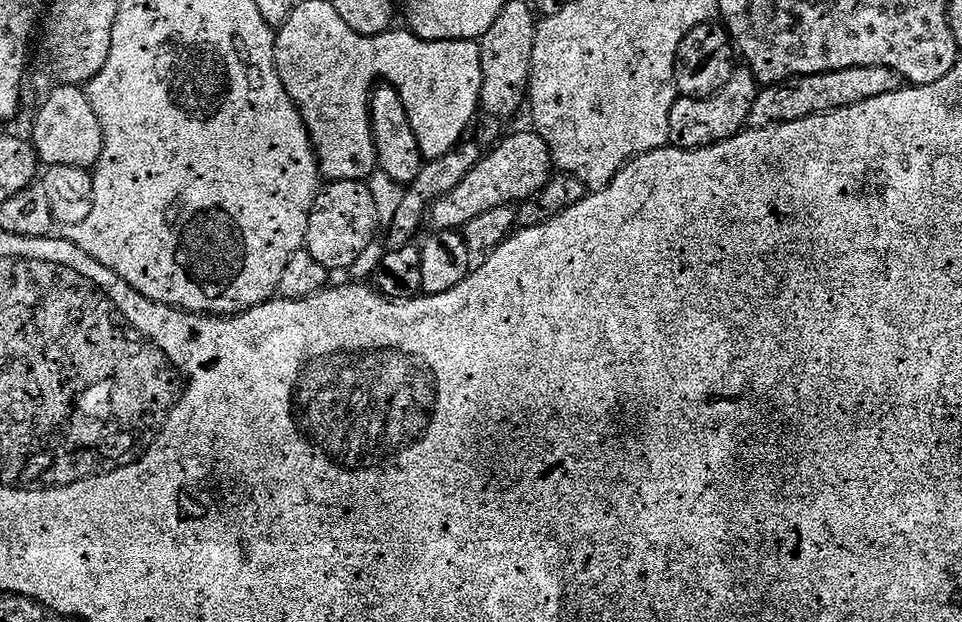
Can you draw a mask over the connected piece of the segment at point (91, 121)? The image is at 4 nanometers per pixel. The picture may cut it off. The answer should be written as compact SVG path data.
M83 87L61 88L40 108L36 125L32 128L30 143L40 157L41 165L54 168L95 169L104 149L104 131L94 114L94 106L88 100Z

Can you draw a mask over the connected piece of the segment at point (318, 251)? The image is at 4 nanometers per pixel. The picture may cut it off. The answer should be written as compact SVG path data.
M334 180L325 183L316 194L308 215L304 248L326 269L347 270L357 261L362 250L377 239L376 228L381 227L378 206L374 204L367 183L363 180Z

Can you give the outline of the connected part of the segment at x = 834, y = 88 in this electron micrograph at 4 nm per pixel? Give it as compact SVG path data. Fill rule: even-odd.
M851 68L842 72L827 72L821 76L801 76L783 84L764 86L756 93L756 99L747 109L748 128L775 128L777 124L789 124L805 120L811 116L825 116L827 112L837 112L855 104L866 102L870 98L878 98L882 94L890 94L901 87L902 81L895 73L885 68Z

